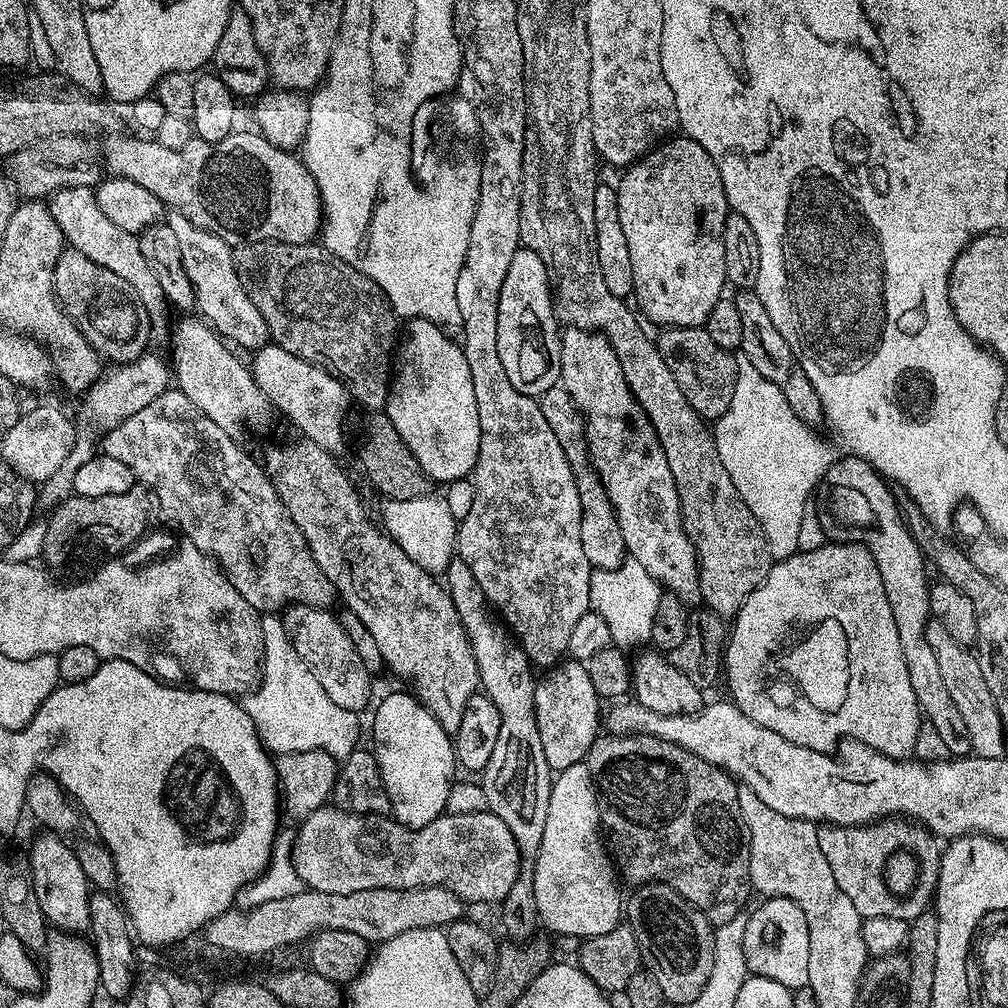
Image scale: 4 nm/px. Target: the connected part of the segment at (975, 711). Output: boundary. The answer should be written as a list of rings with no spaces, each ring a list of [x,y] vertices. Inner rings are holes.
[[[932,622],[924,631],[928,639],[928,645],[932,656],[938,658],[938,671],[942,676],[942,682],[946,684],[946,691],[950,694],[954,706],[958,706],[958,714],[966,725],[966,734],[969,735],[971,753],[982,758],[1001,759],[1004,755],[1004,736],[1006,730],[1001,724],[1000,715],[992,700],[992,695],[986,687],[985,678],[982,676],[981,666],[975,653],[965,648],[965,645],[954,642],[950,634],[942,625]]]

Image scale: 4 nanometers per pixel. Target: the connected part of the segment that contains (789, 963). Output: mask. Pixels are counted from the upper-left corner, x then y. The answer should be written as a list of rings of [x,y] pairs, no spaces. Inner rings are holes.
[[[773,896],[760,903],[764,904],[750,912],[746,922],[744,953],[749,973],[770,978],[770,982],[782,982],[782,986],[793,990],[808,987],[810,930],[806,926],[806,914],[798,910],[794,901],[781,896]]]

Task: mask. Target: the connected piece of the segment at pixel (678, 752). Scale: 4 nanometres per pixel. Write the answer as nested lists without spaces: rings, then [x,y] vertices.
[[[600,734],[589,750],[586,763],[592,771],[593,782],[597,795],[597,805],[600,807],[600,822],[606,833],[606,844],[610,855],[618,869],[619,875],[624,876],[632,886],[641,884],[668,884],[683,900],[689,900],[693,906],[702,912],[714,926],[730,922],[730,918],[741,915],[745,911],[744,903],[750,893],[750,842],[748,831],[742,818],[742,810],[738,806],[738,784],[722,768],[715,768],[710,762],[690,754],[682,746],[674,742],[666,742],[657,736],[614,736]]]

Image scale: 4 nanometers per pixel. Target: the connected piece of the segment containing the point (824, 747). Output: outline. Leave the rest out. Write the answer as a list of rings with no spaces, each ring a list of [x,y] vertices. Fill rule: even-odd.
[[[824,542],[821,548],[812,548],[809,552],[801,550],[795,556],[775,561],[764,581],[756,587],[754,594],[750,594],[750,598],[746,598],[746,602],[742,602],[731,621],[722,657],[722,676],[728,679],[727,695],[731,703],[736,704],[746,718],[758,722],[758,726],[766,726],[766,730],[774,730],[774,734],[782,734],[782,738],[786,738],[786,742],[794,742],[794,746],[832,752],[843,738],[857,740],[895,760],[911,757],[916,751],[922,713],[914,698],[914,689],[910,687],[910,670],[908,663],[902,659],[902,646],[898,646],[898,626],[894,626],[894,614],[890,614],[890,602],[886,602],[886,586],[882,586],[878,566],[874,566],[870,550],[860,544]]]

